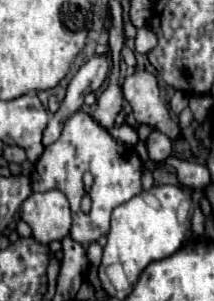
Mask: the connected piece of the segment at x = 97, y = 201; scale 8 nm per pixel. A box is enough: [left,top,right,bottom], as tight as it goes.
[31,111,143,245]

